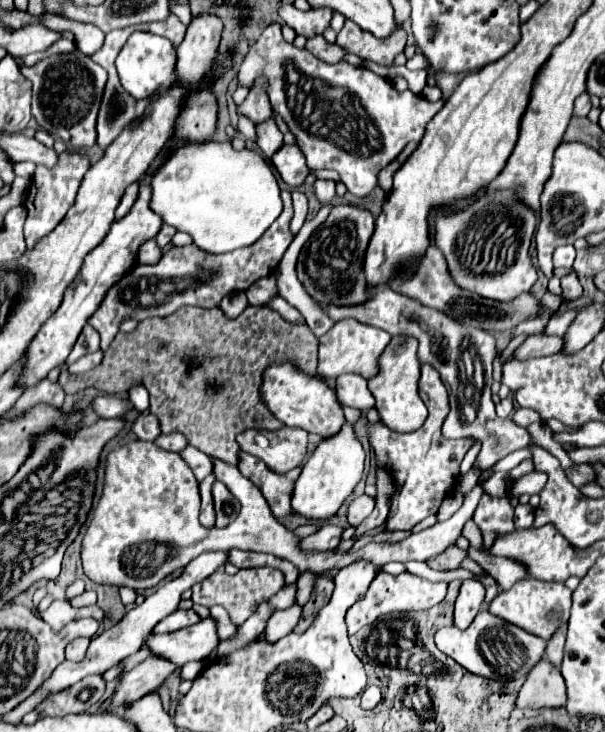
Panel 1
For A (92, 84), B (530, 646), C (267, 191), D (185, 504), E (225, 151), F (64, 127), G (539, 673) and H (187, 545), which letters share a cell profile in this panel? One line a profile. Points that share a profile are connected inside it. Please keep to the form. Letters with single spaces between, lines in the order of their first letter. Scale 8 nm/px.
A F
B
C E
D H
G

